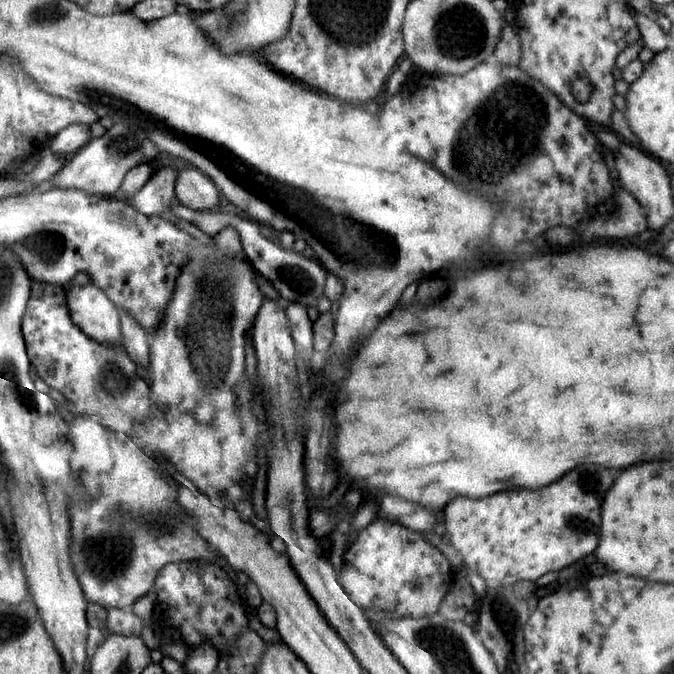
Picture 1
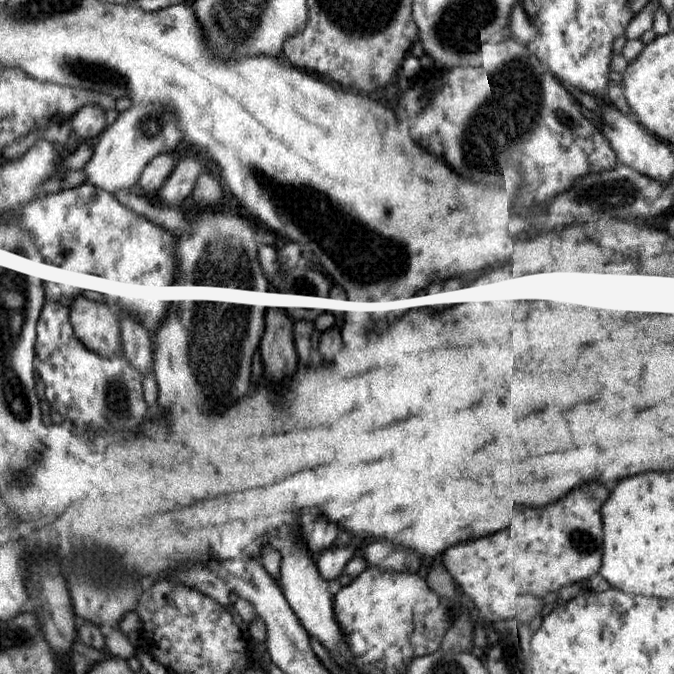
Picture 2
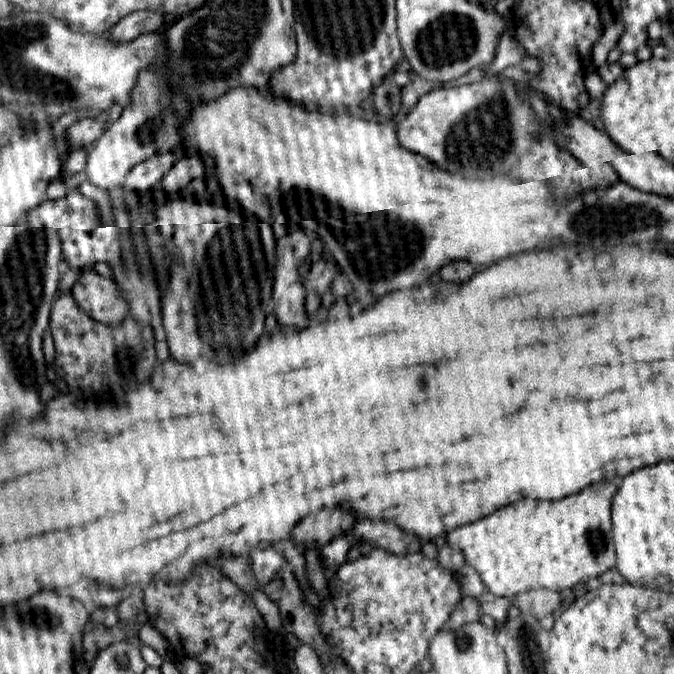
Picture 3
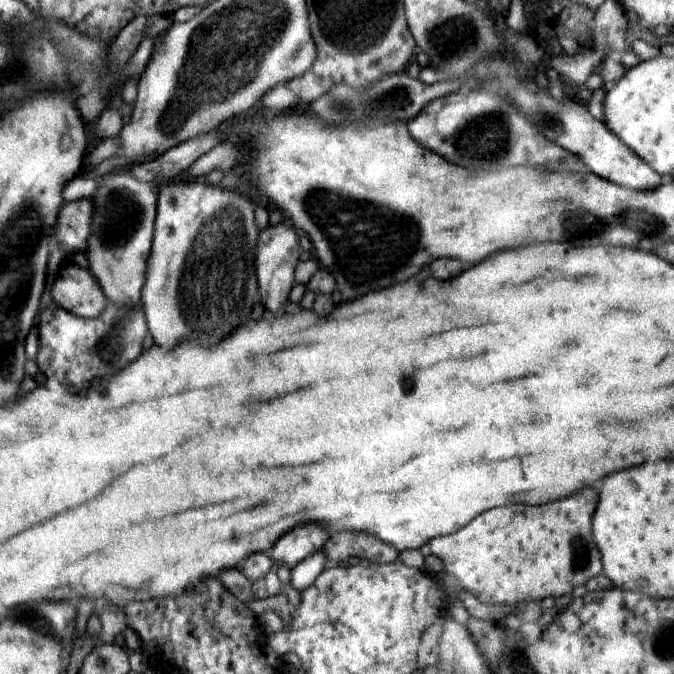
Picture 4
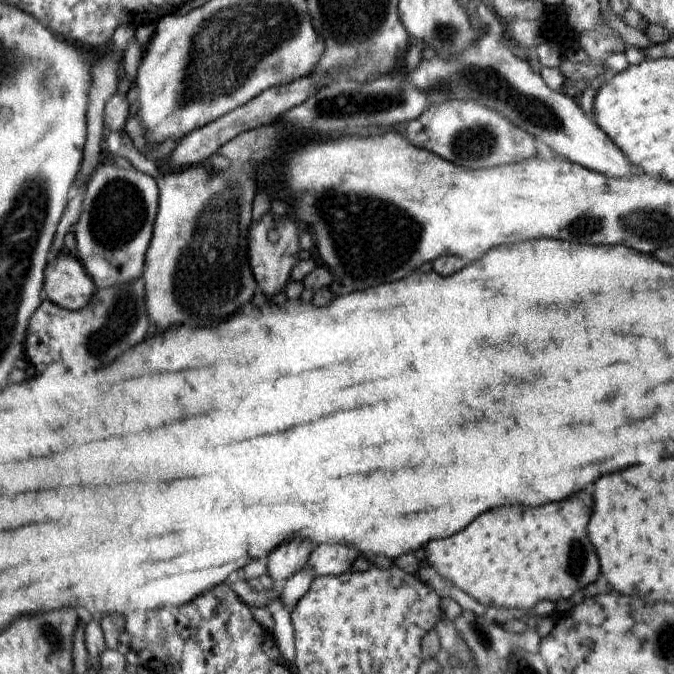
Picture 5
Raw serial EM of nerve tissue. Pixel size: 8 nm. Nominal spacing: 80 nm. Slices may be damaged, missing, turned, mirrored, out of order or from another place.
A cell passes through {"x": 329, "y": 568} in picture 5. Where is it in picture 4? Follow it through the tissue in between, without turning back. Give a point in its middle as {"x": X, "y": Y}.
{"x": 337, "y": 550}

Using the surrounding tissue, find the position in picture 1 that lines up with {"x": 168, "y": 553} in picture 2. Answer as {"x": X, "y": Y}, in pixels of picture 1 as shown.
{"x": 175, "y": 532}

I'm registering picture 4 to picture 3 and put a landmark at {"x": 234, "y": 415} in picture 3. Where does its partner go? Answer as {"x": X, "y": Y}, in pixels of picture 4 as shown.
{"x": 221, "y": 417}

